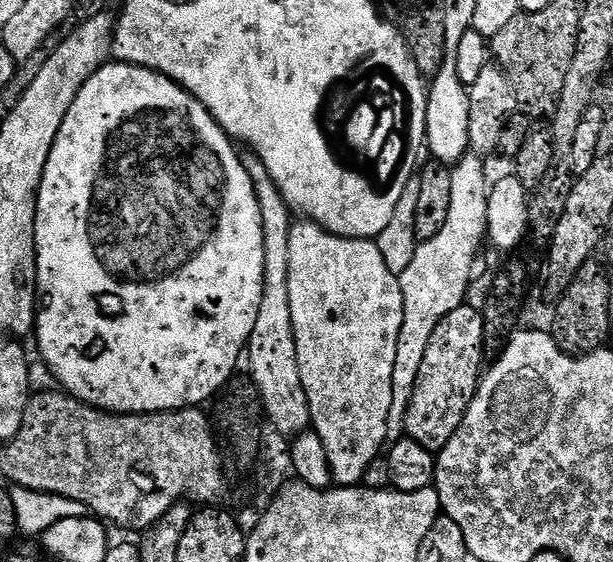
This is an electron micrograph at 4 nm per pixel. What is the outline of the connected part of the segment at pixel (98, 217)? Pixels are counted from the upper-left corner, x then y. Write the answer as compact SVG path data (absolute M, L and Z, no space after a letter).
M107 62L107 63L105 63L105 64L104 64L104 65L103 65L103 67L101 67L101 69L99 69L99 71L98 71L98 72L96 72L96 73L95 73L95 74L91 74L91 78L87 78L87 82L86 82L86 83L85 83L85 85L83 85L83 87L81 87L81 89L80 89L80 90L79 90L79 94L78 94L78 95L77 95L77 97L76 97L76 98L75 98L75 102L71 102L71 110L67 110L67 118L63 118L63 126L62 126L62 127L61 127L61 129L60 129L60 130L59 130L59 134L58 134L58 135L57 135L57 137L56 137L56 138L55 138L55 146L51 146L51 154L50 154L50 155L49 155L49 157L48 157L48 158L47 158L47 166L46 166L46 167L45 167L45 169L44 169L44 170L43 170L43 178L42 178L42 179L41 179L41 185L40 185L40 186L39 186L39 190L38 190L38 191L37 191L37 221L36 221L36 222L35 222L35 242L36 242L36 243L37 243L37 290L38 290L38 293L40 293L40 295L41 295L41 296L42 296L42 297L43 297L43 307L42 307L42 308L41 308L41 309L40 309L40 311L38 311L38 313L37 313L37 319L36 319L36 321L35 321L35 337L36 337L36 336L37 336L37 348L38 348L38 350L39 350L39 351L41 351L41 356L42 356L42 358L43 358L43 359L45 359L45 364L46 364L46 366L47 366L47 367L49 367L49 372L50 372L50 374L51 374L51 375L53 375L53 376L54 376L54 378L55 378L55 379L57 379L57 380L58 380L58 382L59 382L59 383L61 383L61 384L62 384L62 385L61 385L61 384L58 384L58 385L60 385L60 387L61 387L61 388L62 388L62 389L64 389L64 391L65 391L65 392L66 392L66 393L68 393L68 395L70 395L70 396L74 396L74 397L75 397L75 399L76 399L76 400L82 400L82 402L83 402L83 403L84 403L84 404L90 404L90 406L92 406L92 407L93 407L93 408L99 408L99 409L101 409L101 411L103 411L103 412L115 412L115 413L118 413L118 414L144 414L144 413L146 413L146 412L175 412L175 411L177 411L177 409L178 409L178 408L196 408L196 407L198 407L198 406L201 406L201 405L204 405L204 403L203 403L203 402L204 402L204 400L209 400L209 399L211 399L211 398L212 398L212 396L213 396L213 395L214 395L214 396L213 396L213 399L214 399L214 397L216 397L216 396L217 396L217 395L218 395L218 393L220 393L220 392L221 392L221 391L222 391L222 389L224 389L224 387L225 387L225 385L226 385L226 384L228 384L228 383L229 383L229 381L230 381L230 380L232 380L232 379L234 379L234 376L235 376L235 373L236 373L236 372L233 372L233 371L235 371L235 370L236 370L236 368L237 368L237 363L239 363L239 362L240 362L240 360L241 360L241 363L242 363L242 360L243 360L243 353L244 353L244 352L245 352L245 351L246 351L246 348L247 348L247 345L248 345L248 342L249 342L249 335L250 335L250 334L251 334L251 330L255 330L255 318L259 318L259 302L263 302L263 214L262 214L262 213L261 213L261 212L260 212L260 204L259 204L259 198L257 198L257 197L256 197L256 192L255 192L255 186L254 186L254 185L253 185L253 184L252 184L252 180L251 180L251 176L250 176L250 175L249 175L249 174L247 174L247 170L245 170L245 169L244 169L244 168L243 168L243 162L242 162L242 161L241 161L241 157L240 157L240 155L239 155L239 152L238 152L238 149L237 149L237 148L236 148L236 147L235 147L235 144L234 144L234 141L232 141L232 140L230 140L230 138L229 138L229 135L228 135L228 134L227 134L227 133L226 133L226 132L225 132L225 131L223 131L223 130L222 130L222 128L221 128L221 127L220 127L220 126L219 126L219 122L215 122L215 118L211 118L211 114L210 114L210 113L209 113L209 112L208 112L208 110L207 110L207 109L206 109L206 108L205 108L205 107L203 107L203 105L201 105L201 103L200 103L200 102L199 102L199 101L197 101L197 99L196 99L196 98L195 98L195 97L193 97L193 96L192 96L192 94L191 94L191 93L189 93L189 91L187 91L187 90L186 90L186 88L182 88L182 87L181 87L181 85L180 85L180 84L176 84L176 82L175 82L175 81L174 81L174 80L172 80L172 79L171 79L171 78L167 78L167 77L166 77L166 76L165 76L165 75L164 75L164 74L162 74L162 72L152 72L152 71L151 71L151 70L150 70L150 68L140 68L140 66L139 66L139 65L137 65L137 64L122 64L122 63L120 63L120 62Z

